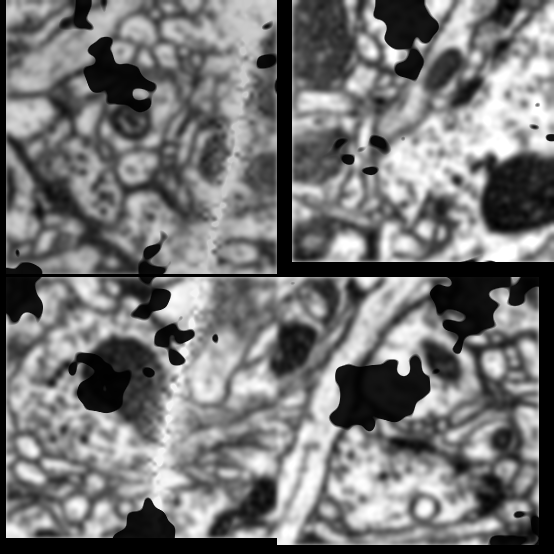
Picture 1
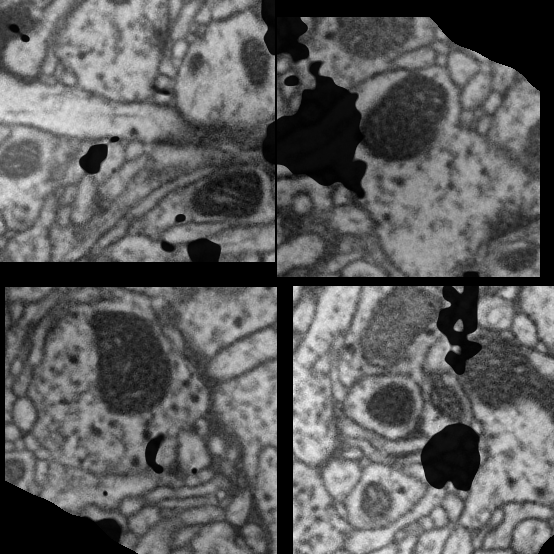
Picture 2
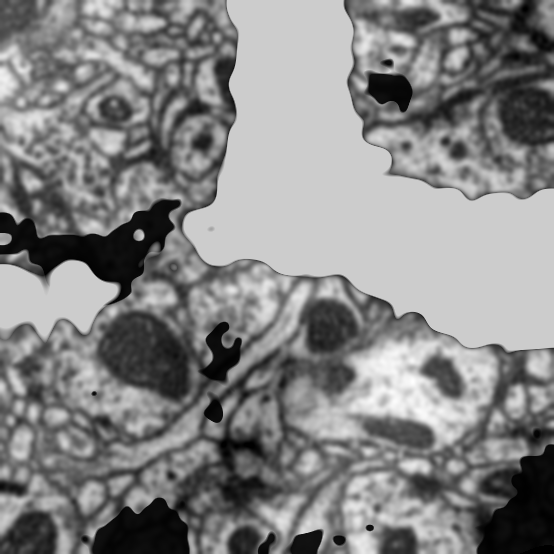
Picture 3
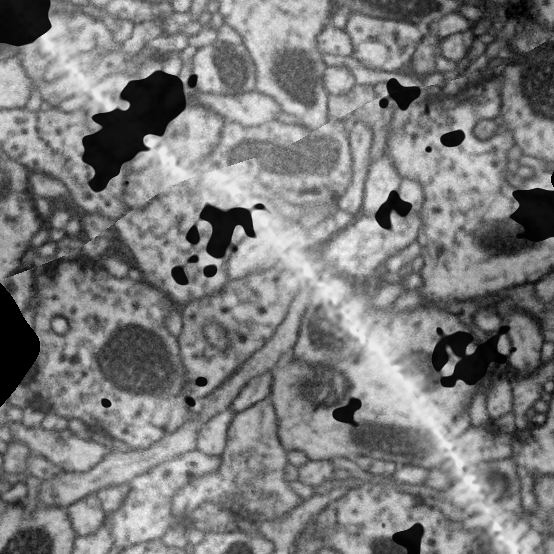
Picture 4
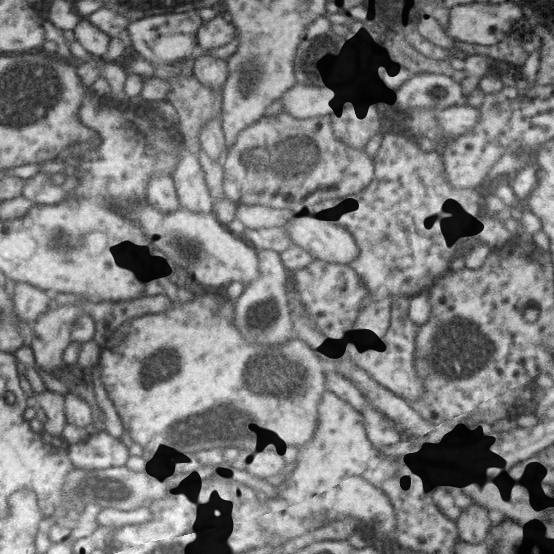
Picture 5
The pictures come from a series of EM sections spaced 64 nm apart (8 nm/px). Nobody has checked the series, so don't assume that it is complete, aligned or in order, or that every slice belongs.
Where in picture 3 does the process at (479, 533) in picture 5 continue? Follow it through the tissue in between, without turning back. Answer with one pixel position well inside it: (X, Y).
(90, 496)

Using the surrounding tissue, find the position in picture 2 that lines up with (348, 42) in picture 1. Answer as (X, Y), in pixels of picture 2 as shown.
(518, 346)

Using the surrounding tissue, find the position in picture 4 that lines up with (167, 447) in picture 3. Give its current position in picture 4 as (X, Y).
(167, 459)

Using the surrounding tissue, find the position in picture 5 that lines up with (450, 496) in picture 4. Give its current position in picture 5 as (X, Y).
(141, 487)

